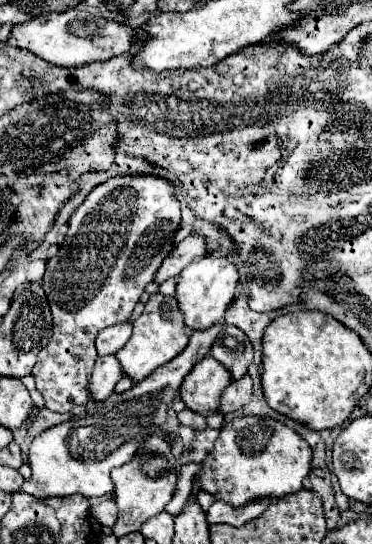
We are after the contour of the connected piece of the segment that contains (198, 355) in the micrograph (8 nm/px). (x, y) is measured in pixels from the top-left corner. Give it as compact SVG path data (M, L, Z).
M214 325L202 333L192 333L188 347L170 365L156 369L146 381L136 383L126 393L112 393L106 401L94 401L86 405L86 411L74 415L70 421L54 425L34 437L30 445L28 465L32 477L24 481L22 491L38 499L68 497L80 493L84 497L102 497L112 493L114 483L110 471L124 465L134 457L138 445L152 433L160 431L166 421L166 411L178 399L180 385L190 369L210 353L210 345L216 341L222 327Z

